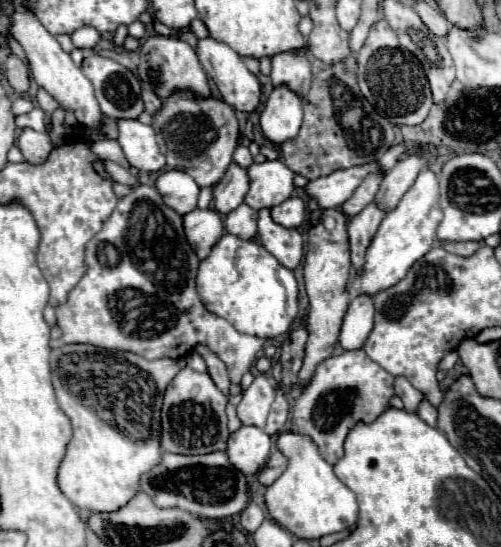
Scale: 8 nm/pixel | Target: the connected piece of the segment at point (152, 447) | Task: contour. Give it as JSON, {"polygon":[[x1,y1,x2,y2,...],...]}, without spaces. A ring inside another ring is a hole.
{"polygon":[[63,345,51,351,51,371,53,371,53,387,55,387,57,403,61,411,71,419,71,425,73,425,73,437,67,445,67,453,57,471,59,489,65,493,65,497,71,503,75,503,79,509,85,509,85,511,101,511,101,513,117,511,137,493,141,473,153,469,161,461,161,449,159,449,161,401,163,401,163,393,169,381,185,365,187,365,185,357,177,361,173,359,149,361,135,353,101,351,93,345],[67,355,79,357,79,363,83,363,83,369,79,371,83,373,67,373,65,369,61,369,61,361]]}

